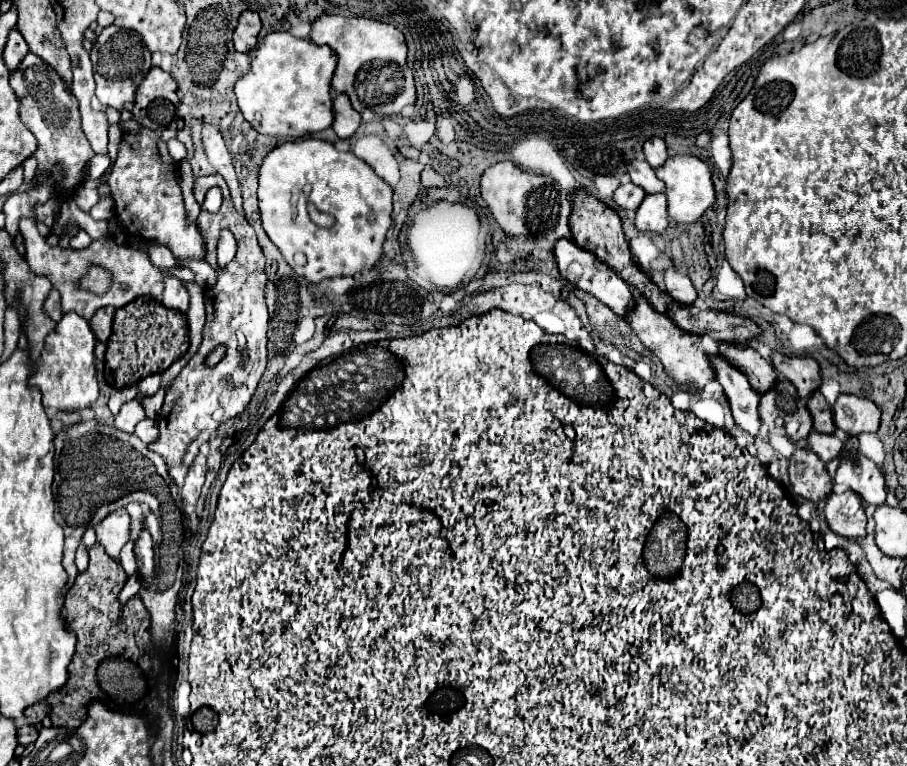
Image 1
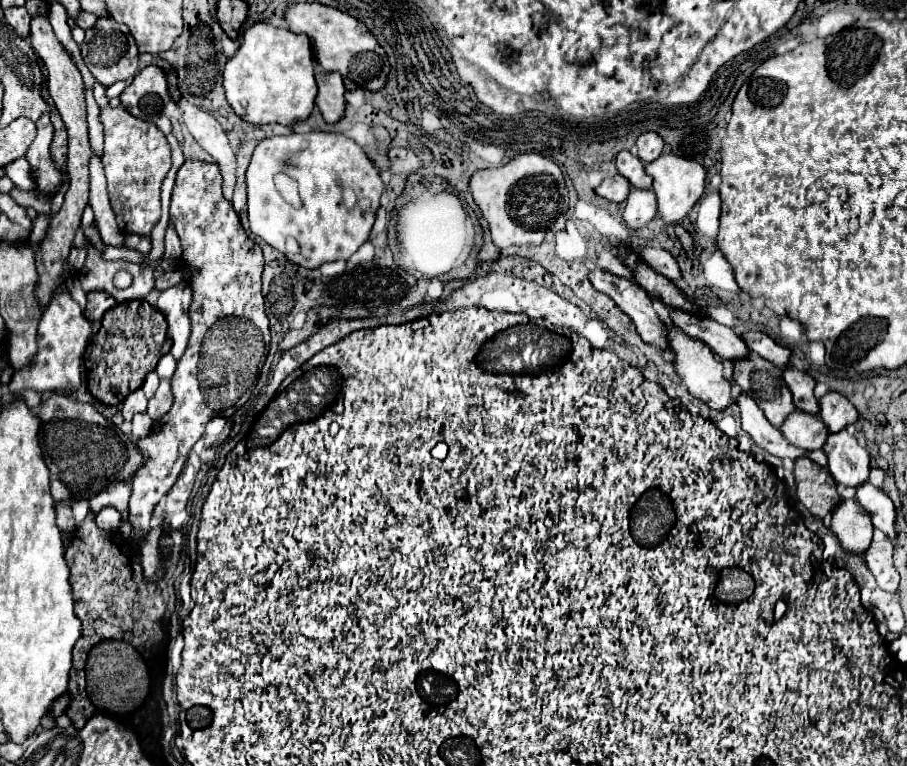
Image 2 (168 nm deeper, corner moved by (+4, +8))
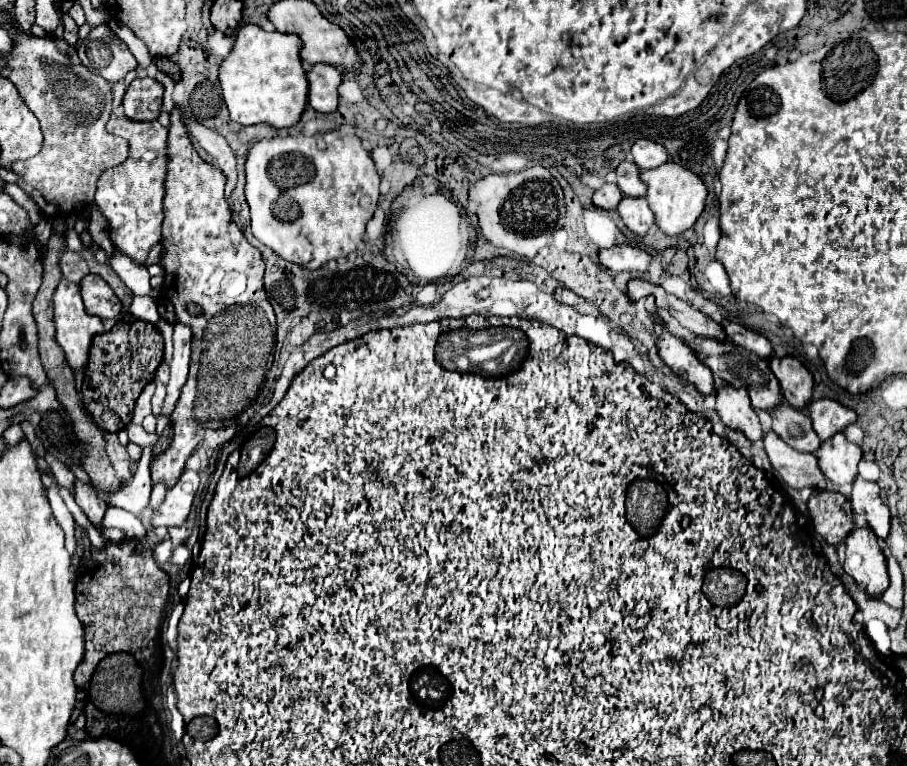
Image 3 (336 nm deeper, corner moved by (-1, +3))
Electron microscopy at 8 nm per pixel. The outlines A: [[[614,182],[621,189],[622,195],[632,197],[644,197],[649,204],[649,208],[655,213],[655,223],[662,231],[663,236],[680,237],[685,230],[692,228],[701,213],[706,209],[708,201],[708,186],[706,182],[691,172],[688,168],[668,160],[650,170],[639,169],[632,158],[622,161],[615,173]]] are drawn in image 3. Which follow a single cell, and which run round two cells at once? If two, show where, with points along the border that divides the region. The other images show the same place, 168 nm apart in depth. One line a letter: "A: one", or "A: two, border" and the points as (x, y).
A: two, border (641, 171), (639, 177), (646, 186), (645, 196)

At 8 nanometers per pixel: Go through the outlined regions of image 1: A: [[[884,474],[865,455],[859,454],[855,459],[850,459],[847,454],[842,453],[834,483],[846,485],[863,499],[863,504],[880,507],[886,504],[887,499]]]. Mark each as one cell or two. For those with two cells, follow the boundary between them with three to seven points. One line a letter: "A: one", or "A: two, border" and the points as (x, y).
A: one

